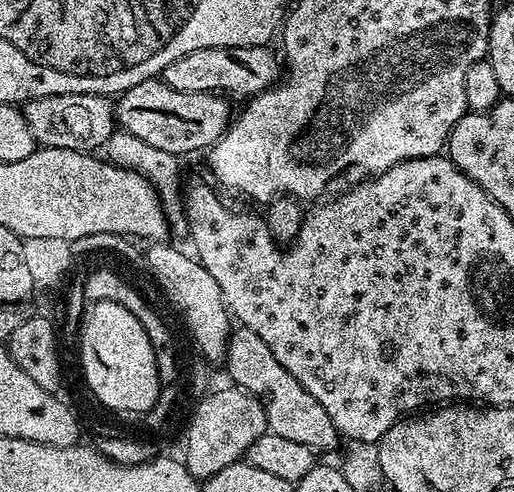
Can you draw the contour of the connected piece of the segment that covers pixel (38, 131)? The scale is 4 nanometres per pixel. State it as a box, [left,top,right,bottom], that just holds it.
[22,93,117,151]

